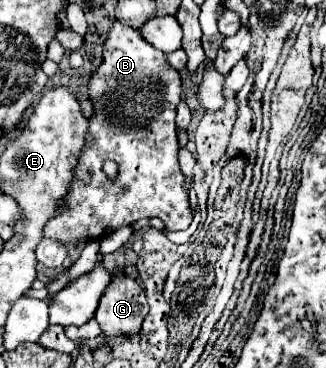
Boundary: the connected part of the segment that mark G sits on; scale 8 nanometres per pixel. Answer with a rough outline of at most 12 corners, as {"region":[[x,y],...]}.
{"region":[[116,275],[96,321],[106,339],[140,333],[144,289]]}

